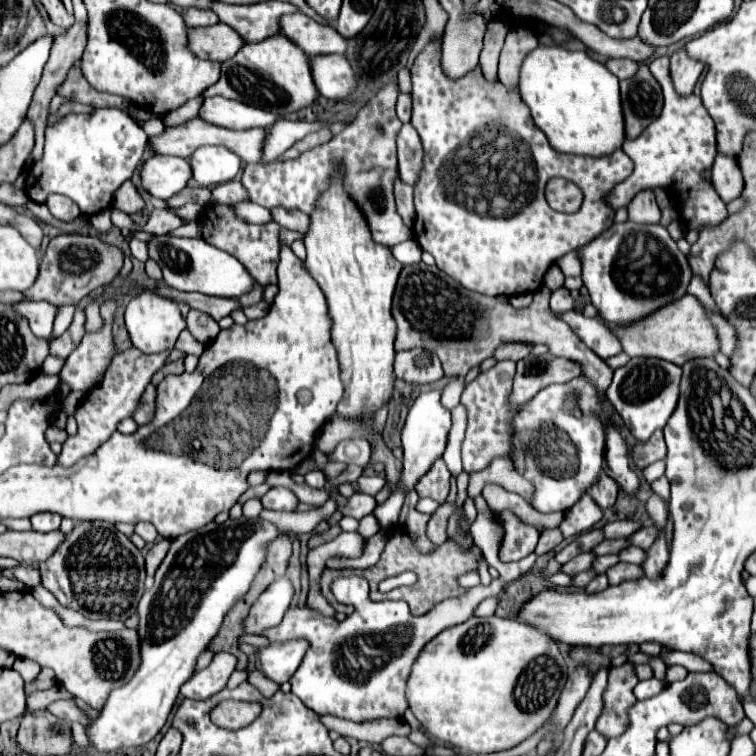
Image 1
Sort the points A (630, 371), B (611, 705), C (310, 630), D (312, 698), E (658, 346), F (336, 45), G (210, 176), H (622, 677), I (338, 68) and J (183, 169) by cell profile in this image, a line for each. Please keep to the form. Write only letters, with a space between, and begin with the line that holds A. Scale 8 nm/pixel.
A
B H
C D
E
F
G
I
J

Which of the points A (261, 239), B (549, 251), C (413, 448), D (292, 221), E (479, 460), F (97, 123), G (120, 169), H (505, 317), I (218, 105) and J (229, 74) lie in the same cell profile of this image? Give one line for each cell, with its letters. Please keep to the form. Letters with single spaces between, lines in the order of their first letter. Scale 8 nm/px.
A
B
C
D
E
F G
H
I
J

